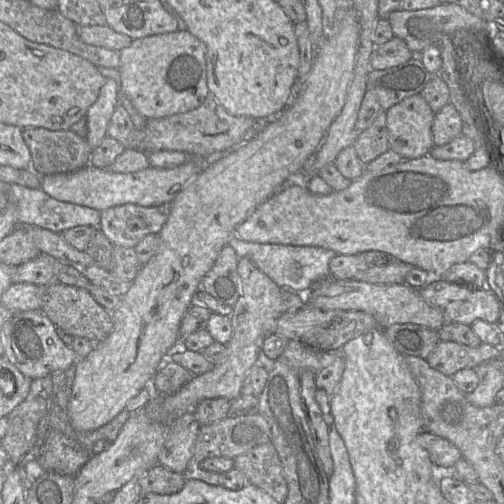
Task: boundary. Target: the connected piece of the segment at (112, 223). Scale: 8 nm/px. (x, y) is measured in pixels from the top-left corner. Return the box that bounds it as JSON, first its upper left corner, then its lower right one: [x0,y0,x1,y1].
[100,203,171,248]

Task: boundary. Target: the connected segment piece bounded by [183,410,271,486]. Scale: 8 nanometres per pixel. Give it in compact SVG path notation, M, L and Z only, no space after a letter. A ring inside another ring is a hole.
M258 412L246 413L233 417L226 417L216 423L200 426L194 453L183 472L186 480L201 480L209 485L218 486L221 484L221 475L216 472L206 471L201 468L203 460L212 457L225 457L235 459L253 447L271 442L271 428L266 418Z

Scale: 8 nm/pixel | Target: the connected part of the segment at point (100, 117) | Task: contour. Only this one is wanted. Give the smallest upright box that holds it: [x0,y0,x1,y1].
[85,78,118,149]

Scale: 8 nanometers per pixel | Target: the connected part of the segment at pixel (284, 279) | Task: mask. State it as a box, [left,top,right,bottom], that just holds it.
[228,235,337,293]

